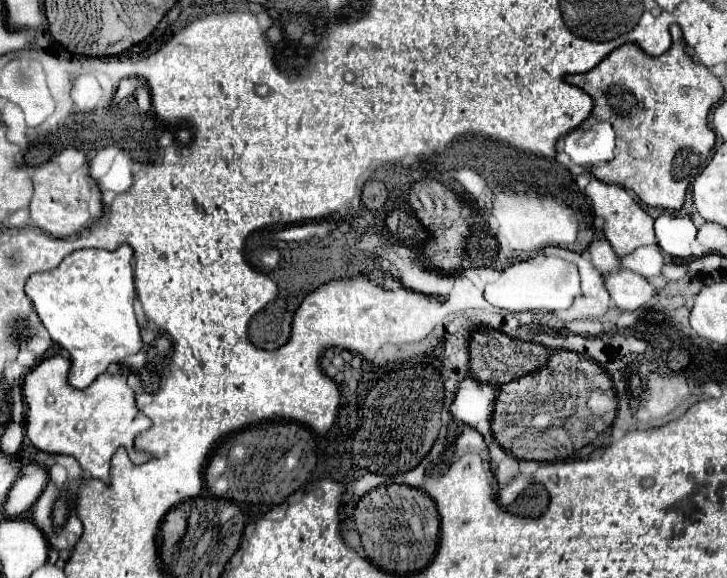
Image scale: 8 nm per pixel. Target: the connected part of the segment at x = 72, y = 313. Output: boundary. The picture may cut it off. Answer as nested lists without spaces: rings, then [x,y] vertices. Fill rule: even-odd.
[[[129,244],[117,250],[77,250],[69,254],[55,270],[33,274],[27,280],[25,292],[33,300],[33,306],[47,328],[53,342],[63,346],[71,354],[69,384],[83,390],[93,384],[93,380],[107,372],[109,364],[121,364],[127,356],[137,354],[143,348],[141,328],[135,318],[135,274],[133,274],[133,248]]]

